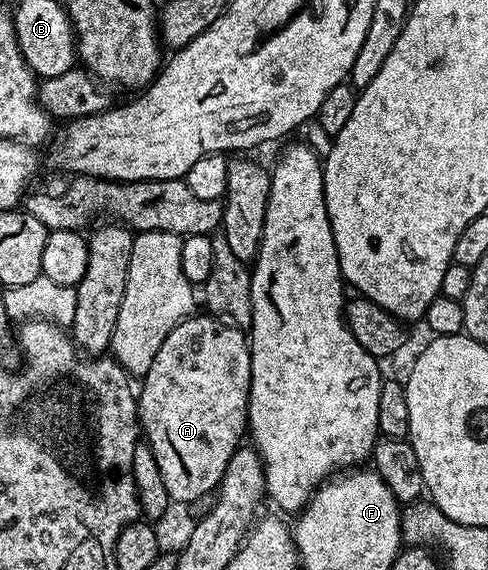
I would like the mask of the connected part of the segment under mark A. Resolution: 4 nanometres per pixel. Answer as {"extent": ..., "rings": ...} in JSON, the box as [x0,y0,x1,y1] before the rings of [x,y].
{"extent":[136,314,251,501],"rings":[[[194,314],[179,322],[179,326],[163,338],[163,346],[159,346],[159,354],[155,354],[155,362],[151,362],[151,370],[147,370],[136,393],[137,422],[144,443],[151,446],[155,462],[159,464],[159,474],[163,474],[163,486],[167,486],[170,501],[197,500],[220,484],[227,462],[242,443],[241,435],[244,437],[247,432],[250,382],[251,354],[242,329],[215,316]]]}

